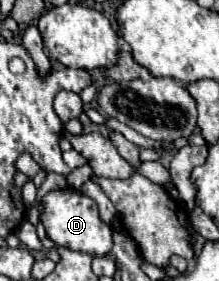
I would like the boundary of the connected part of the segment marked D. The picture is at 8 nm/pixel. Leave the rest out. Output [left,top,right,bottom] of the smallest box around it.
[41,188,113,256]

